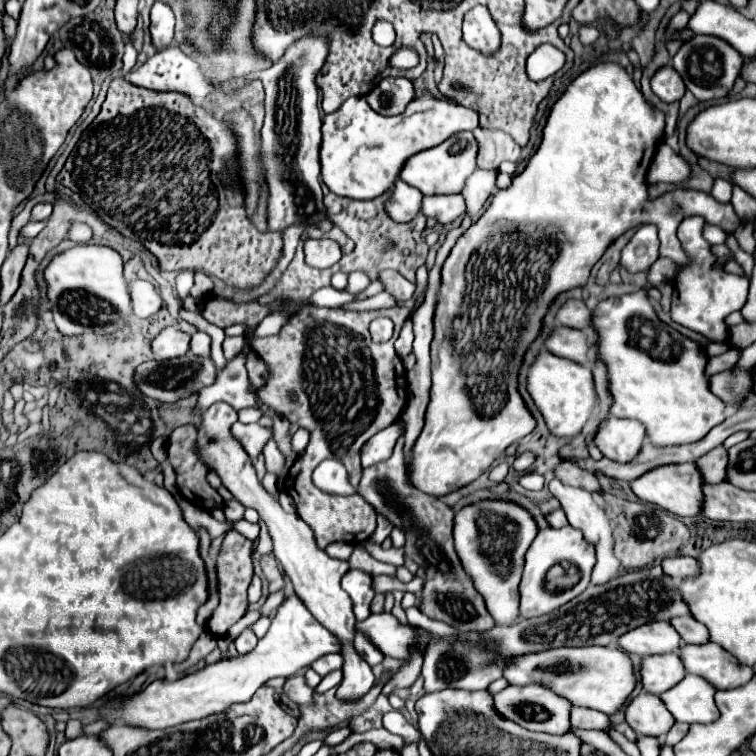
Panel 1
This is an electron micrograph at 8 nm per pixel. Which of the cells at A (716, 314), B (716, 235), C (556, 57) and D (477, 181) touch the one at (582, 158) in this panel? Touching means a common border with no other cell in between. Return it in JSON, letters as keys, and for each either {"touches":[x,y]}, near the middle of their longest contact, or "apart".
{"A":{"touches":[680,241]},"B":{"touches":[718,226]},"C":"apart","D":{"touches":[489,200]}}

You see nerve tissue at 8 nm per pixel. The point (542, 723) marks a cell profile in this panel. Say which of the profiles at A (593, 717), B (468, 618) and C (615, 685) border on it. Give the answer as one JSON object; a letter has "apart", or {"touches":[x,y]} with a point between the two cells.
{"A":{"touches":[569,718]},"B":"apart","C":{"touches":[546,688]}}

